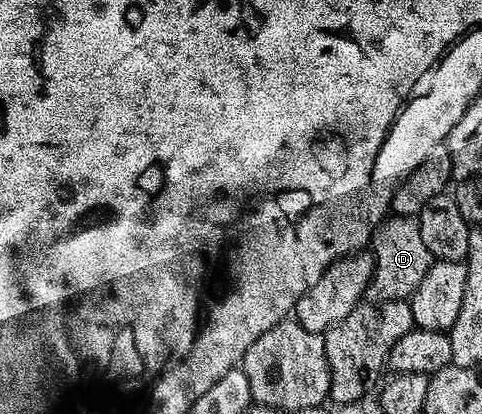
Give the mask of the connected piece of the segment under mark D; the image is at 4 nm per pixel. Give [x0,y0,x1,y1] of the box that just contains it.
[365,214,435,303]

